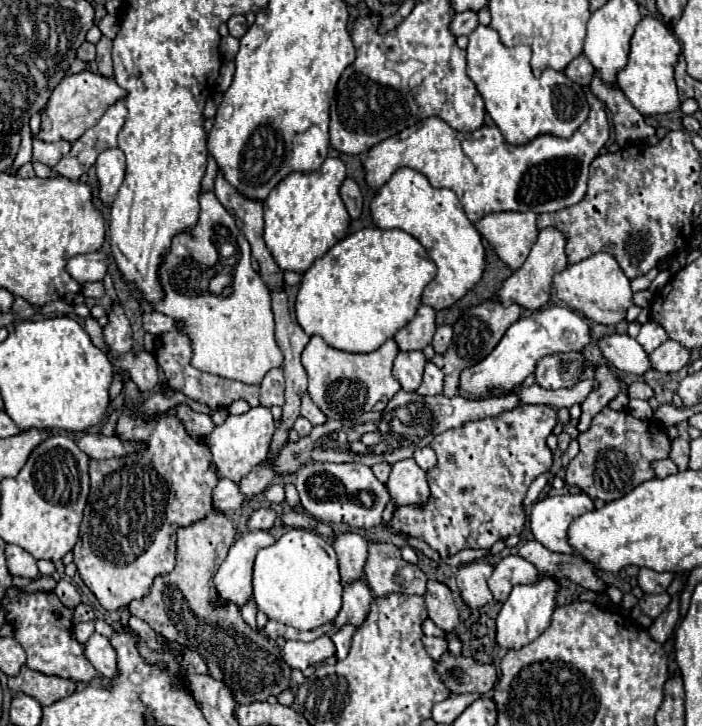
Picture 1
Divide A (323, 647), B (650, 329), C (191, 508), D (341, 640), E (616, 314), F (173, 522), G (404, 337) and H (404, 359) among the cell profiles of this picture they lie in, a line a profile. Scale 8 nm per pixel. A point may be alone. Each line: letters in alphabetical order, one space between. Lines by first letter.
A
B
C F
D
E
G
H

